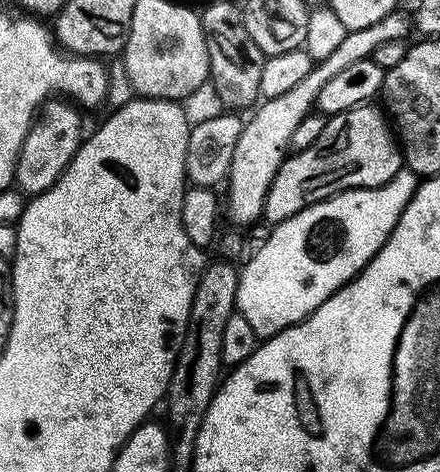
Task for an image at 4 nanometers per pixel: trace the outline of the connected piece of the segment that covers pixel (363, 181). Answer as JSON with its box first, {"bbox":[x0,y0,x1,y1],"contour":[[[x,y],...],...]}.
{"bbox":[262,104,403,226],"contour":[[[372,104],[362,105],[329,117],[323,133],[317,136],[312,146],[293,153],[283,160],[280,170],[276,172],[276,178],[272,180],[272,186],[269,187],[268,198],[265,199],[262,211],[263,219],[269,221],[269,225],[273,226],[294,217],[300,210],[333,195],[335,191],[346,191],[350,188],[378,188],[387,184],[403,169],[401,148],[398,147],[391,125],[385,113],[380,108],[378,110],[374,107],[375,105]]]}

